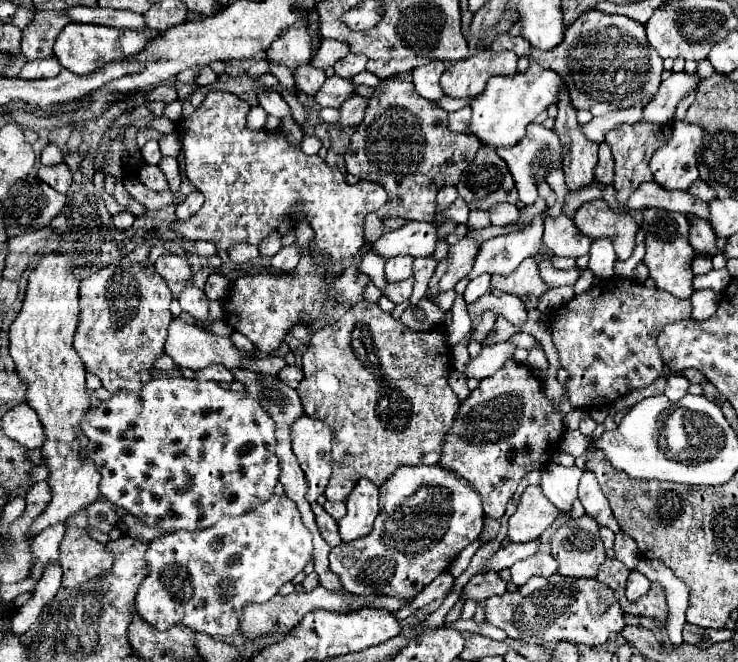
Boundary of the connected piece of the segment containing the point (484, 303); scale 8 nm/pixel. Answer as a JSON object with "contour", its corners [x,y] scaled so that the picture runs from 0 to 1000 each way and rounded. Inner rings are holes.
{"contour":[[[661,438],[653,447],[653,453],[634,462],[634,477],[637,477],[640,489],[645,489],[648,480],[653,477],[653,471],[661,468],[661,465],[675,471],[678,477],[683,477],[696,492],[707,492],[713,486],[713,477],[715,477],[715,471],[710,468],[710,459],[707,459],[707,453],[702,447],[675,441],[675,438]]]}

